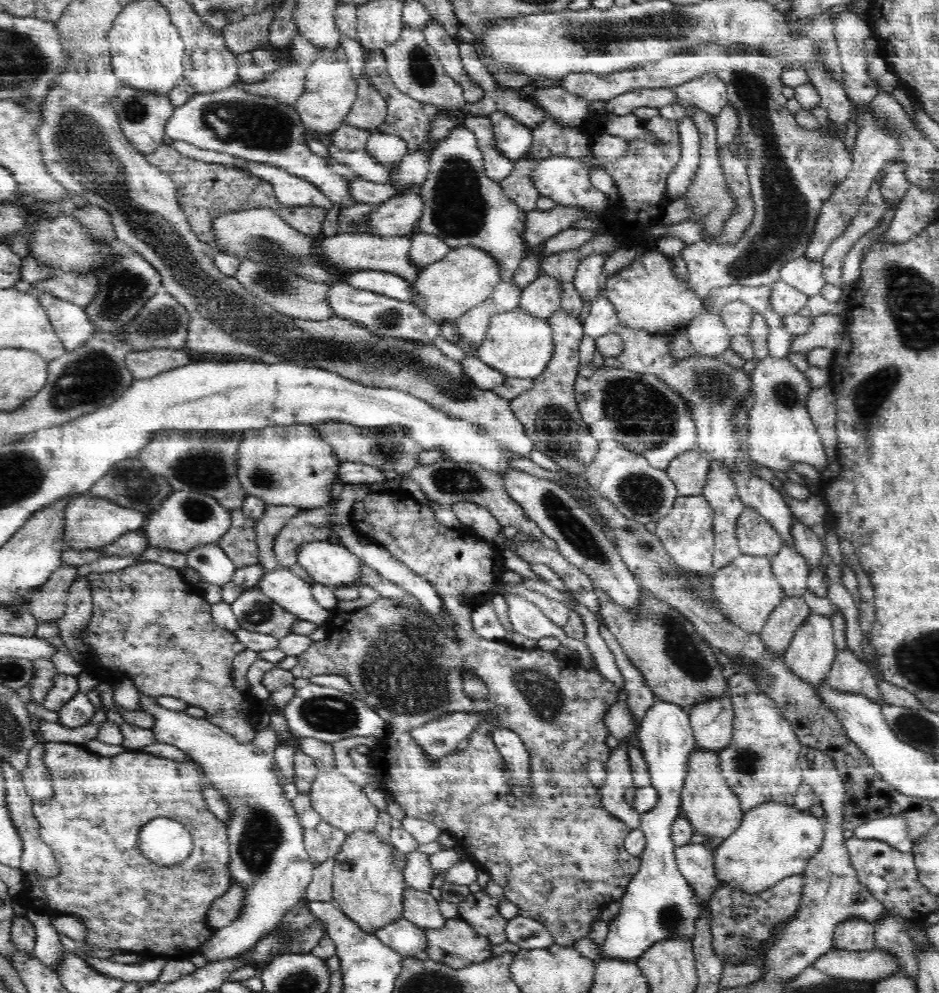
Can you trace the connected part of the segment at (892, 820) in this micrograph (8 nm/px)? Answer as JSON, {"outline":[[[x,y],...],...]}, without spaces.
{"outline":[[[901,815],[862,823],[858,828],[854,828],[854,836],[861,839],[881,840],[896,850],[906,852],[911,852],[915,843],[908,837],[908,820]]]}

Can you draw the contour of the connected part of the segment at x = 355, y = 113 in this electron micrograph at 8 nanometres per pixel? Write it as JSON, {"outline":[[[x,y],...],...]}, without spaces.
{"outline":[[[363,68],[357,79],[357,96],[344,124],[378,132],[387,115],[384,97],[370,82],[370,75]]]}

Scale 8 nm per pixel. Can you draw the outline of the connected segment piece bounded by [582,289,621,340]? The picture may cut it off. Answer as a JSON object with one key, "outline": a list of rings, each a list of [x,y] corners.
{"outline":[[[602,289],[599,295],[591,302],[590,314],[582,320],[584,333],[593,339],[615,333],[615,329],[621,325],[618,315],[614,311],[614,305],[604,295]]]}

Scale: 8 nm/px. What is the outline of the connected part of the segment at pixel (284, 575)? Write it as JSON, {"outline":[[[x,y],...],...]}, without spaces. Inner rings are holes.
{"outline":[[[279,566],[265,573],[262,582],[256,583],[253,588],[257,588],[264,596],[299,619],[321,626],[327,625],[329,621],[330,612],[314,599],[310,591],[311,584],[300,579],[289,568]]]}

